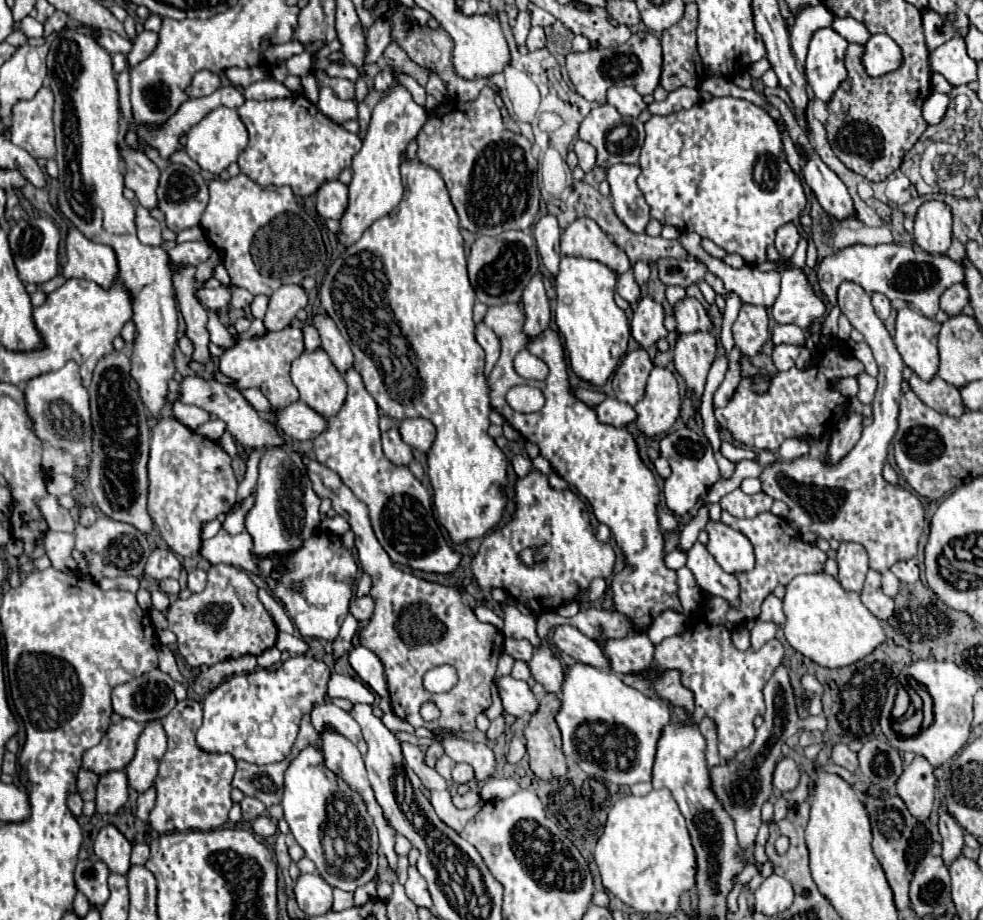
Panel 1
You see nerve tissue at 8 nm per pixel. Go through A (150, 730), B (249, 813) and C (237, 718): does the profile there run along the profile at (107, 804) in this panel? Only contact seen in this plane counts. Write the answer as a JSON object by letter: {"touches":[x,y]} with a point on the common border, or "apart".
{"A":{"touches":[127,778]},"B":"apart","C":"apart"}

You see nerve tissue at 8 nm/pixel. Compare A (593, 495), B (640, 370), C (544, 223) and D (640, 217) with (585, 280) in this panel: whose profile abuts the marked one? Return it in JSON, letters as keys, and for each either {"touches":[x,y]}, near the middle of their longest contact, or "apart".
{"A":{"touches":[564,350]},"B":{"touches":[617,364]},"C":{"touches":[558,266]},"D":"apart"}

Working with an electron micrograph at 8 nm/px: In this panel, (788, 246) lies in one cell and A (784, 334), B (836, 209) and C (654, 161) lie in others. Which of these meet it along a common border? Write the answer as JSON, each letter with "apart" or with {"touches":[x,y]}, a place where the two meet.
{"A":"apart","B":"apart","C":{"touches":[779,227]}}

